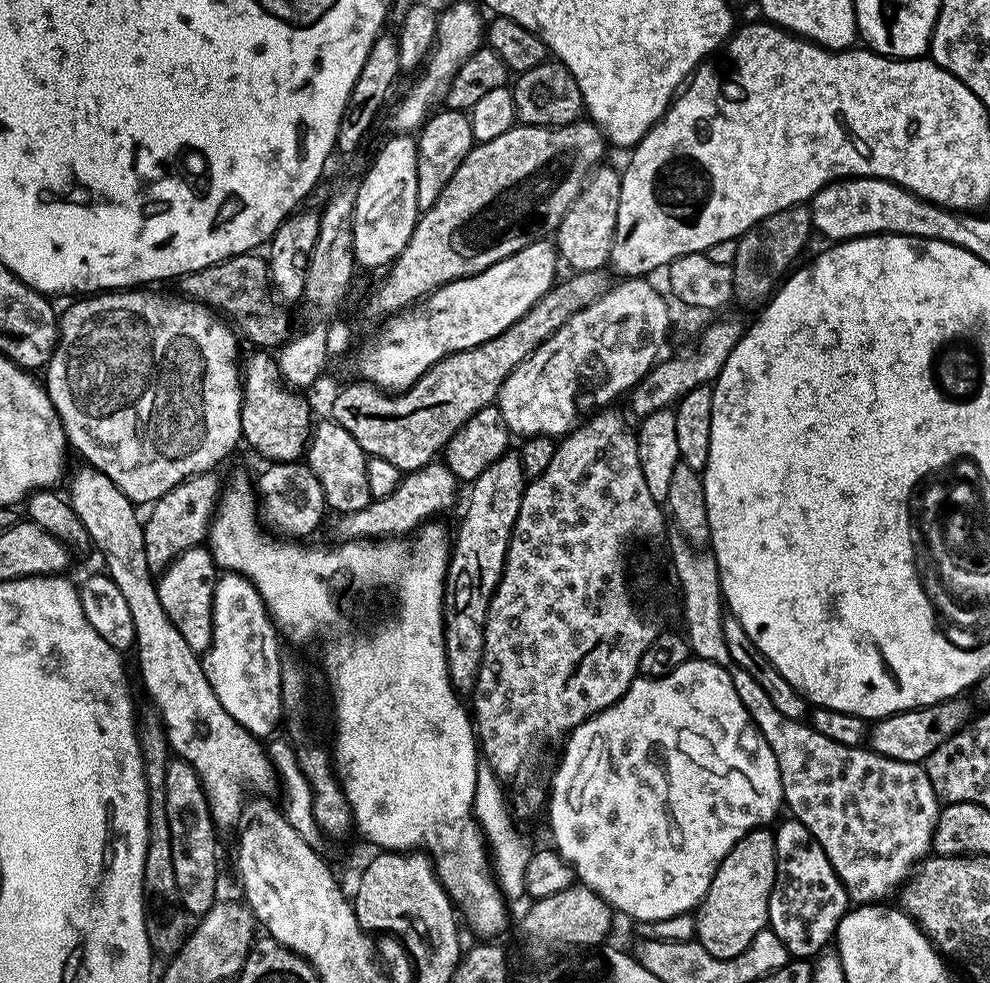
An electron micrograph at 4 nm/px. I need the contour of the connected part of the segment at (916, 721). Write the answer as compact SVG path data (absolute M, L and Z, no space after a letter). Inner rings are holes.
M964 698L939 700L924 708L912 708L909 712L896 712L892 716L882 716L870 728L870 747L873 752L898 762L923 764L942 742L946 742L969 723L972 708Z

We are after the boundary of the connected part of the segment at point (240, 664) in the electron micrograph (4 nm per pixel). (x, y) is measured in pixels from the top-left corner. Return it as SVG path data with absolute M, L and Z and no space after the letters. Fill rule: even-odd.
M224 572L214 586L212 644L203 652L202 663L206 682L218 694L222 710L257 738L271 737L271 732L282 724L279 643L278 629L256 587L239 572Z

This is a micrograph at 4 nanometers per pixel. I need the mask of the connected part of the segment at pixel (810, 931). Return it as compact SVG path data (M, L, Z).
M785 820L773 833L776 874L768 903L767 925L769 931L782 938L789 957L812 958L823 953L824 943L835 937L837 926L849 911L850 901L826 852L810 830L797 820Z

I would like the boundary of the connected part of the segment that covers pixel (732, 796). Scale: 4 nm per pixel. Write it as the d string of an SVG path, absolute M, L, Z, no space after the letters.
M690 658L690 659L688 659L688 660L687 660L687 662L685 662L685 663L684 663L684 664L683 664L683 665L682 665L682 666L678 666L678 670L674 670L674 674L670 674L670 675L669 675L669 676L653 676L653 677L651 677L651 678L637 678L637 679L635 679L635 680L633 680L633 681L632 681L632 684L631 684L631 685L630 685L630 686L629 686L629 687L628 687L628 689L627 689L627 690L626 690L626 694L625 694L625 695L624 695L624 696L623 696L623 697L622 697L622 698L621 698L621 700L620 700L620 701L618 701L618 703L617 703L617 704L611 704L611 706L610 706L610 707L609 707L609 708L607 708L607 709L606 709L606 710L602 710L602 711L601 711L601 712L599 712L599 713L598 713L598 715L597 715L597 716L590 716L590 717L588 717L588 719L587 719L587 720L585 720L585 721L584 721L584 723L583 723L583 724L580 724L580 725L579 725L579 726L577 726L577 728L573 728L573 729L572 729L572 731L571 731L571 733L570 733L570 735L569 735L569 736L568 736L568 737L567 737L567 740L566 740L566 743L568 743L568 745L566 745L566 746L565 746L565 748L564 748L564 757L562 757L562 758L561 758L561 760L560 760L560 765L558 765L558 766L557 766L557 768L556 768L556 773L554 773L554 774L553 774L553 776L552 776L552 792L551 792L551 788L550 788L550 795L549 795L549 796L548 796L548 797L547 797L547 800L546 800L546 817L547 817L547 816L548 816L548 824L549 824L549 826L550 826L550 827L552 827L552 840L553 840L553 841L552 841L552 840L551 840L551 843L552 843L552 844L553 844L553 845L554 845L554 847L555 847L555 849L556 849L556 851L557 851L557 852L559 852L559 854L560 854L560 857L562 857L562 859L563 859L563 860L565 860L565 861L566 861L566 863L568 863L568 864L569 864L569 865L570 865L570 866L571 866L571 868L572 868L572 870L573 870L573 873L574 873L574 876L575 876L575 879L576 879L576 880L577 880L577 881L579 881L579 883L581 883L581 884L583 884L583 885L584 885L584 887L585 887L585 888L589 888L589 889L590 889L590 890L594 890L594 892L595 892L595 893L596 893L596 894L598 894L598 895L599 895L599 896L601 896L601 898L603 898L603 900L604 900L604 901L605 901L605 902L607 902L607 903L608 903L608 905L609 905L609 906L611 906L611 907L612 907L612 908L613 908L613 909L614 909L614 910L615 910L615 911L616 911L616 912L617 912L617 913L619 913L619 915L620 915L620 912L621 912L621 914L622 914L622 915L624 915L624 916L629 916L629 918L630 918L630 919L632 919L632 920L636 920L636 921L635 921L635 922L649 922L649 921L653 921L653 920L662 920L662 919L670 919L670 918L674 918L674 917L675 917L675 916L678 916L678 915L682 915L682 914L684 914L684 913L691 913L691 912L692 912L692 911L693 911L693 909L695 909L695 908L696 908L696 907L697 907L697 905L699 905L699 903L700 903L700 901L701 901L701 900L703 900L703 899L704 899L704 895L705 895L705 894L706 894L706 890L707 890L707 889L708 889L708 887L709 887L709 886L710 886L710 882L711 882L711 881L712 881L712 879L713 879L713 878L714 878L714 874L715 874L715 873L716 873L716 868L717 868L717 867L718 867L718 866L719 866L719 865L720 865L720 863L721 863L721 862L722 862L722 858L726 858L726 854L730 854L730 850L731 850L731 849L732 849L732 847L733 847L733 846L734 846L734 845L735 845L735 844L736 844L736 843L737 843L737 842L739 842L739 840L740 840L740 839L741 839L741 838L743 838L743 836L744 836L744 835L746 835L746 833L747 833L747 832L752 832L752 831L753 831L753 830L754 830L754 829L756 829L756 828L762 828L762 827L765 827L765 826L768 826L768 825L771 825L771 823L770 823L770 822L771 822L771 820L772 820L772 819L774 819L774 818L775 818L775 816L776 816L776 815L778 815L778 814L779 814L779 812L780 812L780 808L781 808L781 812L782 812L782 805L783 805L783 804L784 804L784 795L783 795L783 794L782 794L782 782L781 782L781 781L780 781L780 775L779 775L779 774L778 774L778 762L777 762L777 761L776 761L776 759L775 759L775 758L774 758L774 750L770 750L770 746L766 746L766 738L762 738L762 734L761 734L761 733L760 733L760 732L759 732L759 730L758 730L758 729L756 729L756 723L754 723L754 721L752 721L752 719L751 719L751 718L750 718L750 714L749 714L749 713L748 713L748 711L747 711L747 710L746 710L746 706L742 706L742 702L741 702L741 701L740 701L740 699L739 699L739 698L738 698L738 693L736 693L736 692L735 692L735 691L734 691L734 682L730 682L730 674L729 674L729 673L728 673L728 669L726 669L726 668L723 668L723 667L722 667L722 666L718 666L718 665L717 665L717 664L715 664L715 663L714 663L714 662L710 662L710 661L709 661L709 660L697 660L697 659L695 659L695 658Z

